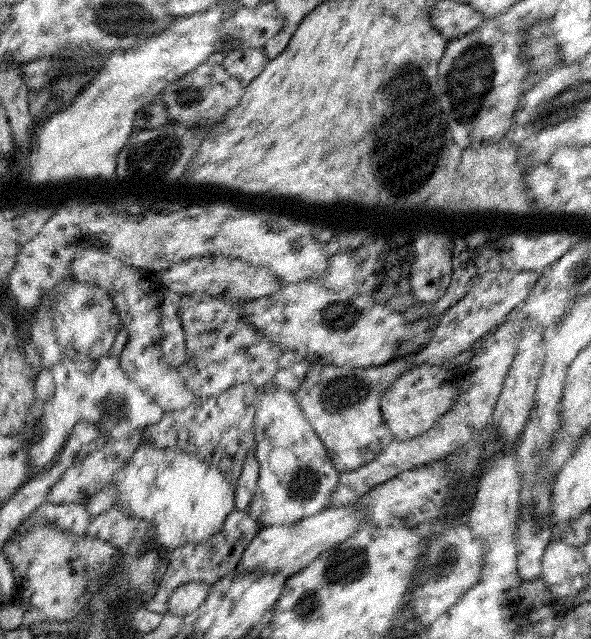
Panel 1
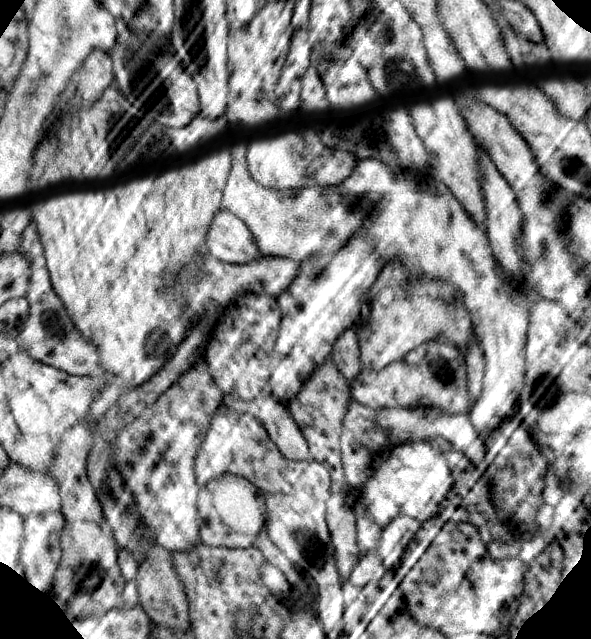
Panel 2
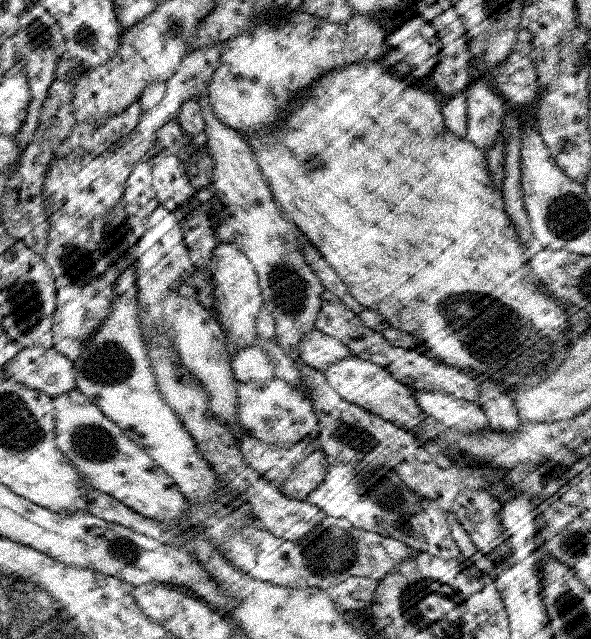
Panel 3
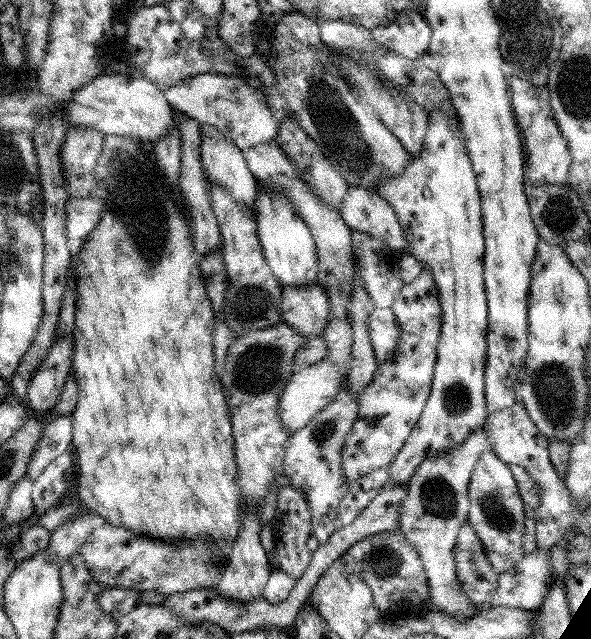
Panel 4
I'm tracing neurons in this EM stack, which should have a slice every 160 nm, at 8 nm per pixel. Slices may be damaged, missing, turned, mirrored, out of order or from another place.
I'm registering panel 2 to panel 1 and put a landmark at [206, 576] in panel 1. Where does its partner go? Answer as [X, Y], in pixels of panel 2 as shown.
[479, 498]

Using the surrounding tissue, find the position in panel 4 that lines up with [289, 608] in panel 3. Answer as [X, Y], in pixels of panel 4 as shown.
[467, 67]

